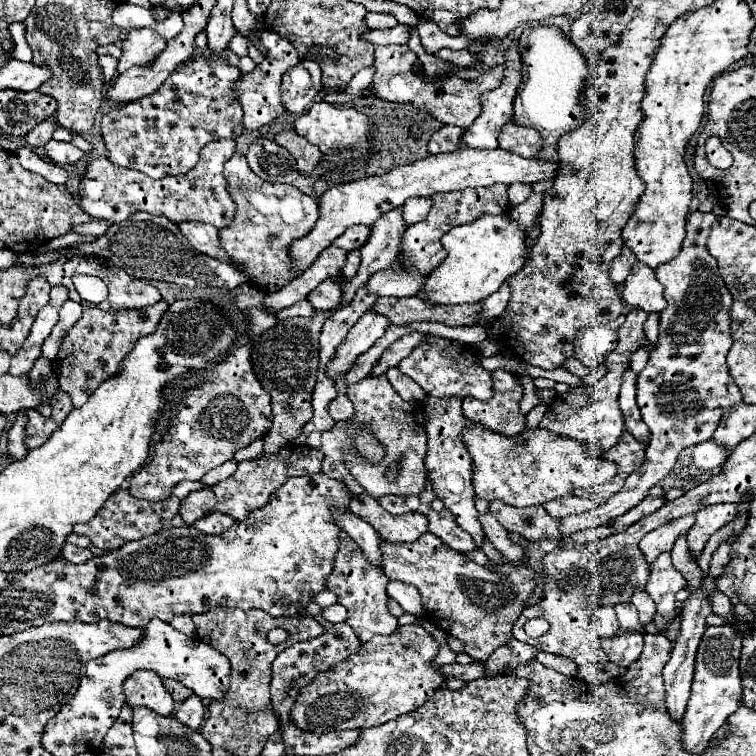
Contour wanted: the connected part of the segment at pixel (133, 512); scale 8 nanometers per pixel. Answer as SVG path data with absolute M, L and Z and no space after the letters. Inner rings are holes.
M128 488L116 490L106 500L106 504L102 506L102 510L90 522L82 522L82 524L74 526L74 532L80 534L80 536L90 538L92 546L98 548L98 550L118 550L118 548L122 548L130 540L140 540L140 538L146 538L150 534L158 534L160 530L162 530L162 520L152 510L150 502L138 500L138 498L130 496Z

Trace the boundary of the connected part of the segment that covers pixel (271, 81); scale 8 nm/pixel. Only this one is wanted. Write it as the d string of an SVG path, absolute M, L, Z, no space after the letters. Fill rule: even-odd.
M265 28L261 32L260 40L264 47L267 48L268 56L252 72L242 74L242 78L238 78L240 82L234 84L236 100L238 100L238 104L244 110L244 126L250 132L256 130L256 128L260 128L260 126L266 126L266 124L274 122L276 118L280 118L286 112L284 106L282 106L282 102L280 102L282 74L300 61L299 54L294 46L292 46L292 43L285 38L281 38L278 34L272 32L272 30Z

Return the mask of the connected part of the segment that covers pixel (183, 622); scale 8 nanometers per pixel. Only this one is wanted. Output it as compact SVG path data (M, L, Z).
M178 616L178 618L172 618L170 626L174 626L176 630L180 630L180 632L186 634L186 636L192 636L192 634L194 634L194 624L192 624L192 618L190 618L190 616Z

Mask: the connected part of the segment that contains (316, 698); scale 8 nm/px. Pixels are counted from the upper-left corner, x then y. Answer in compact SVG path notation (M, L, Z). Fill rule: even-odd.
M408 624L400 626L390 636L374 636L370 642L362 644L362 648L346 658L342 664L320 672L312 684L304 686L296 698L292 718L296 720L296 726L302 730L312 730L316 734L326 734L332 730L342 728L366 728L366 726L378 726L388 720L394 720L402 714L412 712L418 708L426 698L434 694L442 684L446 684L446 678L438 674L440 666L434 662L434 654L438 652L438 640L430 638L426 630L422 630L420 624Z

